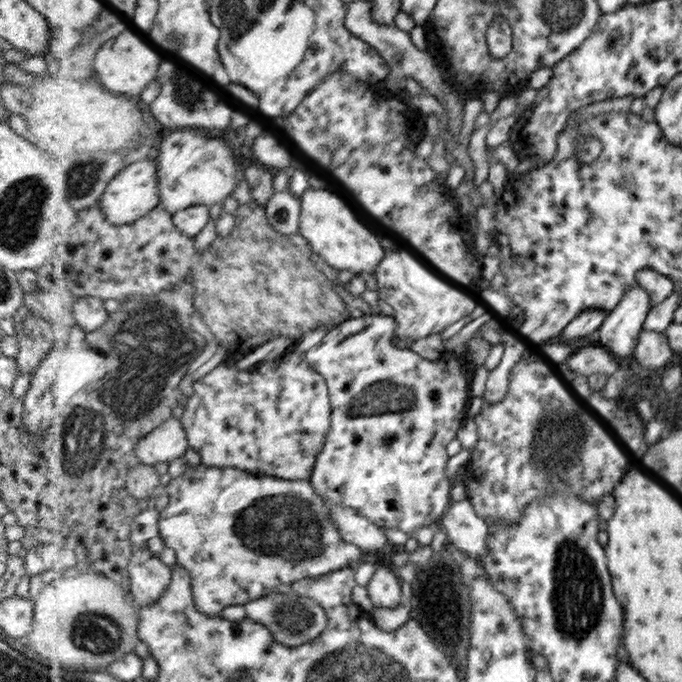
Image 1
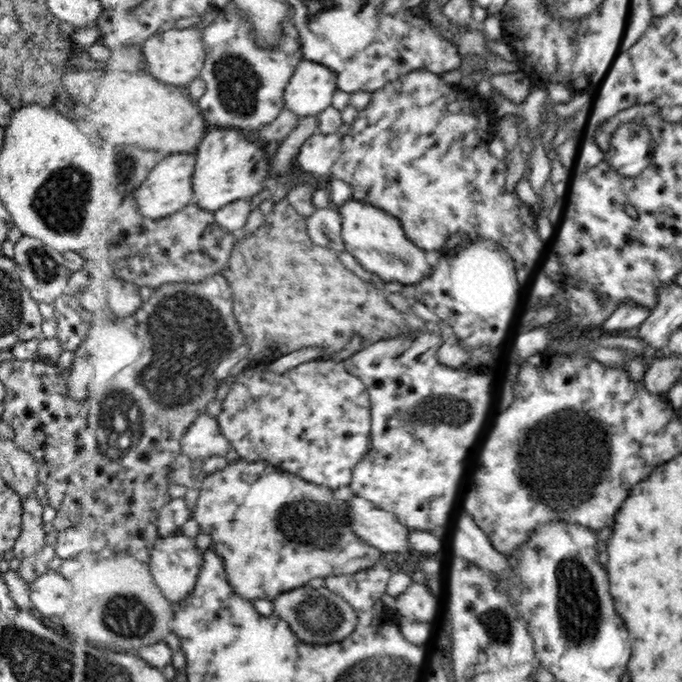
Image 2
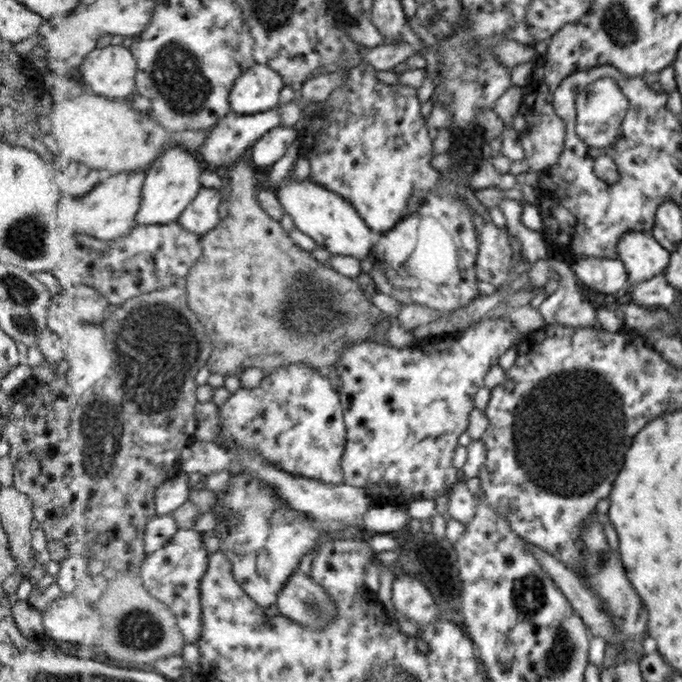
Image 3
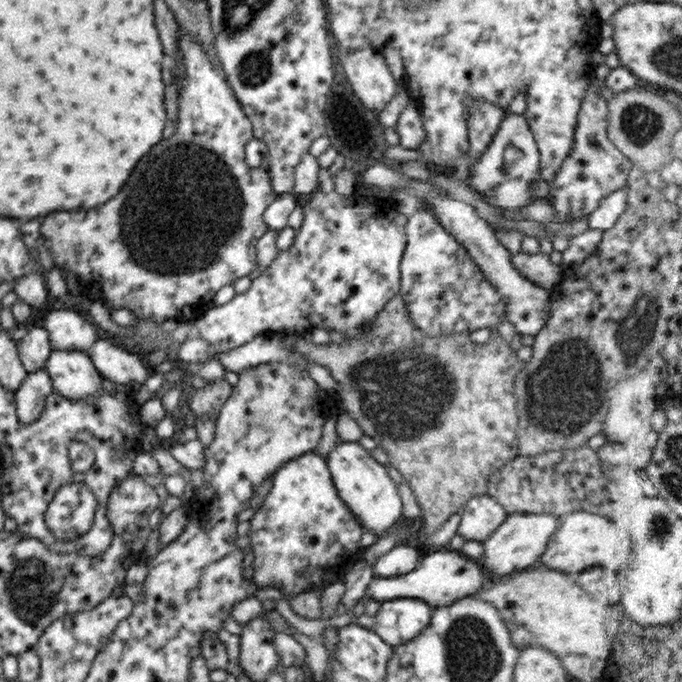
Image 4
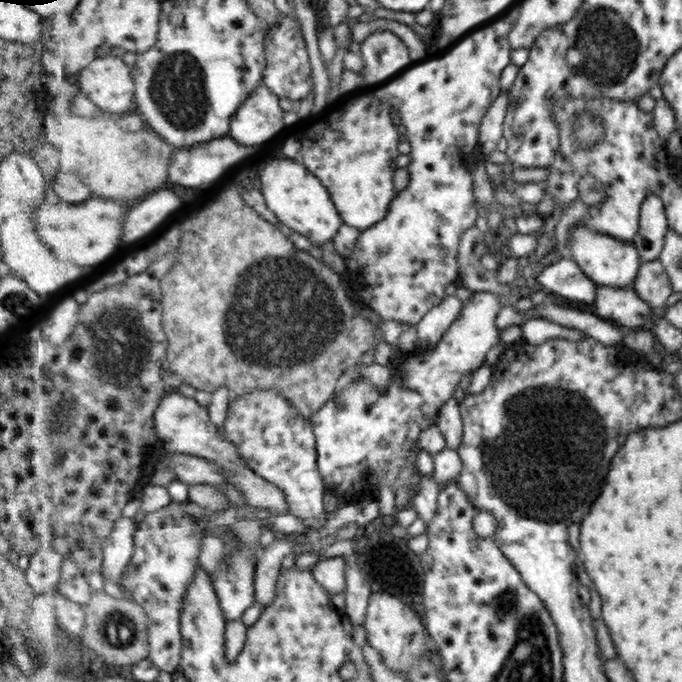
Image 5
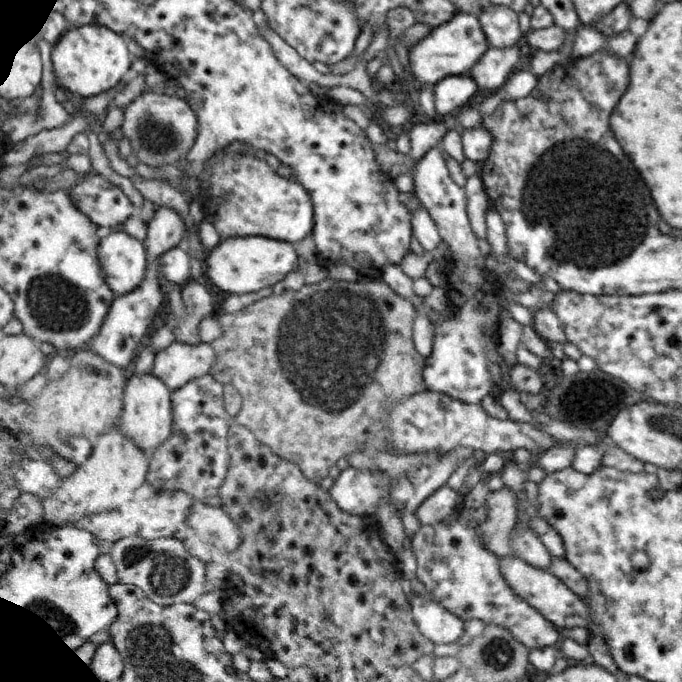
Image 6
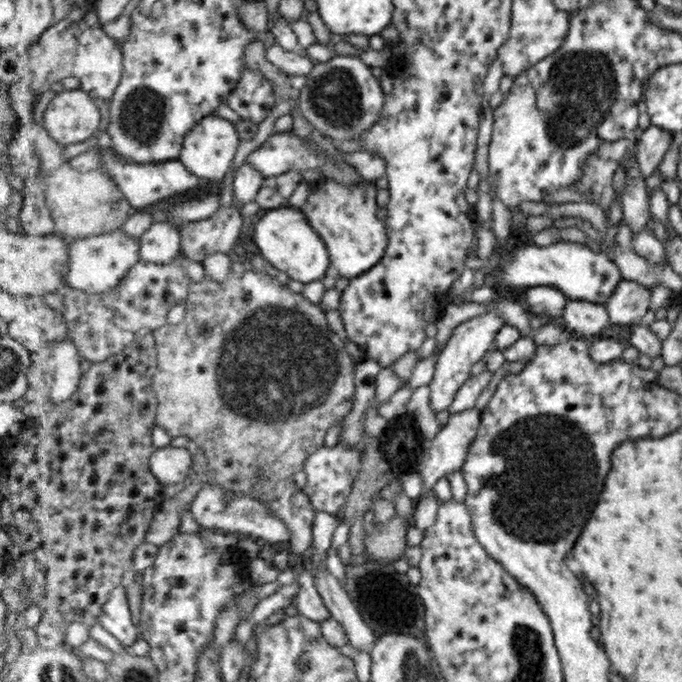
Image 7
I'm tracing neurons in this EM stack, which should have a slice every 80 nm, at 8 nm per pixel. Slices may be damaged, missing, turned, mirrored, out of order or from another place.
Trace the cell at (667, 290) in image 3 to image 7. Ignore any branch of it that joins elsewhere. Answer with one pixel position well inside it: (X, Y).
(588, 318)

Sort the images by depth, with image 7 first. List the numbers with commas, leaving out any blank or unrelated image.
7, 6, 5, 4, 3, 2, 1

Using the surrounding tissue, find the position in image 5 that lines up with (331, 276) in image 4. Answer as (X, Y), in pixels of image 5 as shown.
(382, 415)

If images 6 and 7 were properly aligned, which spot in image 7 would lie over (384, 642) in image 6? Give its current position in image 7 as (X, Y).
(72, 584)

